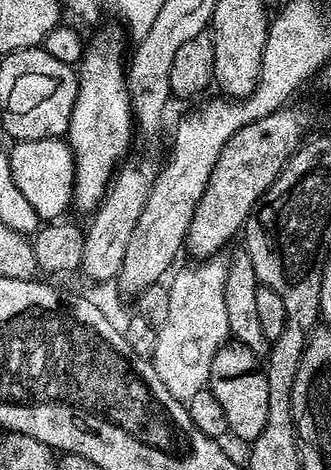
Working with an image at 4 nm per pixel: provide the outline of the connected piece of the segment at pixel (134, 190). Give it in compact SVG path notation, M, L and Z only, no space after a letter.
M136 159L128 168L126 167L108 184L104 202L91 216L92 224L87 224L86 227L80 271L88 274L96 283L104 283L107 279L115 280L119 276L122 257L126 257L126 244L130 241L130 233L134 233L138 217L142 217L142 209L150 197L150 189L156 180L158 163L152 159L146 160L145 163Z

